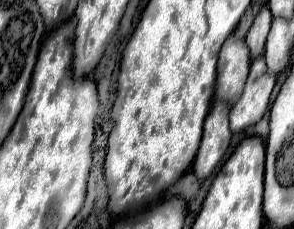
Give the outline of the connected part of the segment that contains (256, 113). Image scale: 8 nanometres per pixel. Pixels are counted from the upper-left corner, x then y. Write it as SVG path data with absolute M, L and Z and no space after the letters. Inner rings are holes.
M256 57L252 61L244 93L230 111L230 129L234 133L244 131L246 127L256 125L262 119L268 107L274 83L276 83L276 77L268 75L264 57Z

